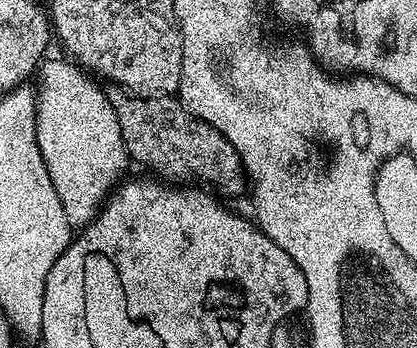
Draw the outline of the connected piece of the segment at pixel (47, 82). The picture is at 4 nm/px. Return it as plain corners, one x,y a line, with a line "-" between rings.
42,60
35,74
37,142
43,155
43,163
47,167
47,175
55,185
55,195
59,195
59,203
63,203
63,211
67,214
70,225
84,227
97,218
111,190
122,180
121,172
125,169
125,161
127,162
125,144
119,131
119,119
115,119
115,111
106,90
101,90
96,85
98,82
72,60
49,60

